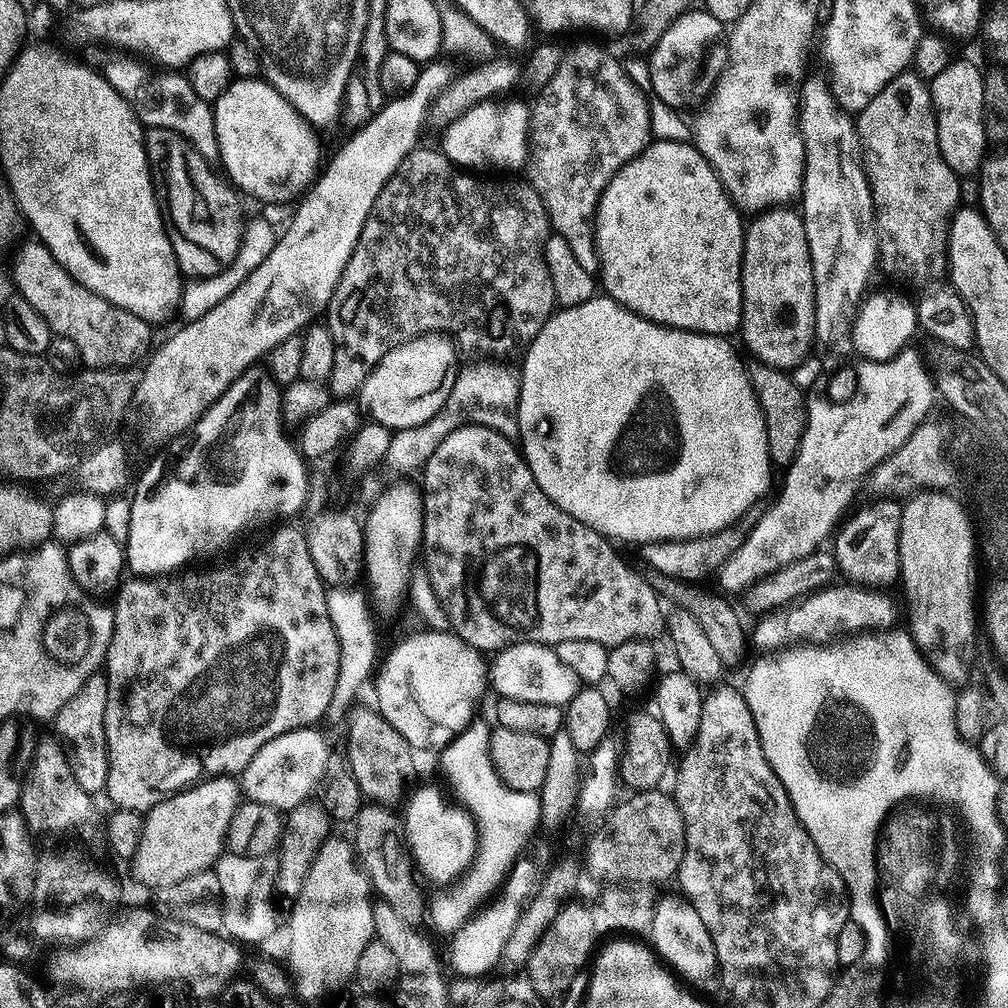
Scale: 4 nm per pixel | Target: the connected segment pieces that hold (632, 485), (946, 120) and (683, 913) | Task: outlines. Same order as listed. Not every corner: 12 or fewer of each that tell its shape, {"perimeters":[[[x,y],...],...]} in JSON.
{"perimeters":[[[607,294],[522,356],[518,444],[643,546],[774,471],[745,361]],[[953,59],[931,77],[938,150],[975,177],[989,147],[984,72]],[[683,898],[657,903],[650,939],[685,985],[718,976],[714,942]]]}

